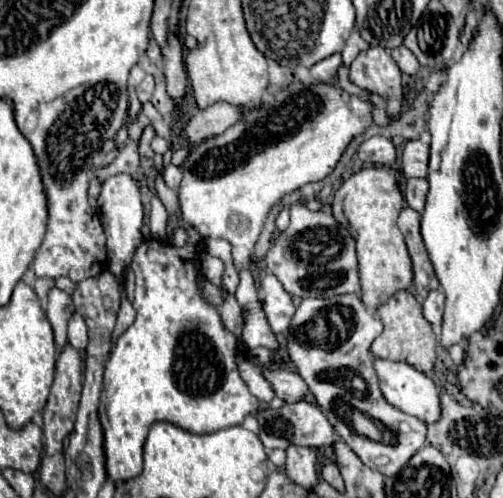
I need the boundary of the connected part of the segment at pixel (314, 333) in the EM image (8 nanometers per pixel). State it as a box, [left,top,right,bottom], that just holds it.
[285,295,427,475]

